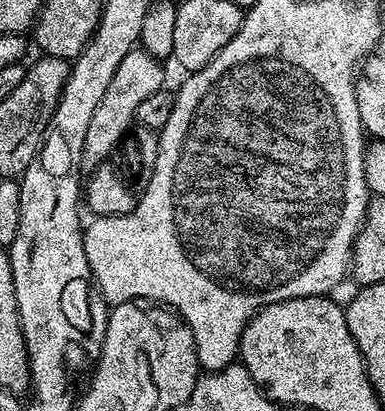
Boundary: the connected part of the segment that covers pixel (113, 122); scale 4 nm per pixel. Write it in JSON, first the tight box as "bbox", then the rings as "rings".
{"bbox":[82,49,163,165],"rings":[[[141,49],[129,51],[124,57],[124,61],[120,61],[120,65],[116,65],[116,73],[112,73],[112,81],[108,85],[108,93],[104,93],[104,97],[100,97],[100,105],[96,105],[96,113],[92,113],[92,122],[88,125],[88,133],[84,137],[82,153],[87,164],[97,165],[109,160],[111,158],[110,154],[114,151],[114,146],[125,135],[127,138],[128,132],[135,126],[138,118],[140,101],[144,101],[144,97],[152,97],[152,93],[163,90],[162,67],[163,64],[159,60],[154,59],[148,52]]]}

